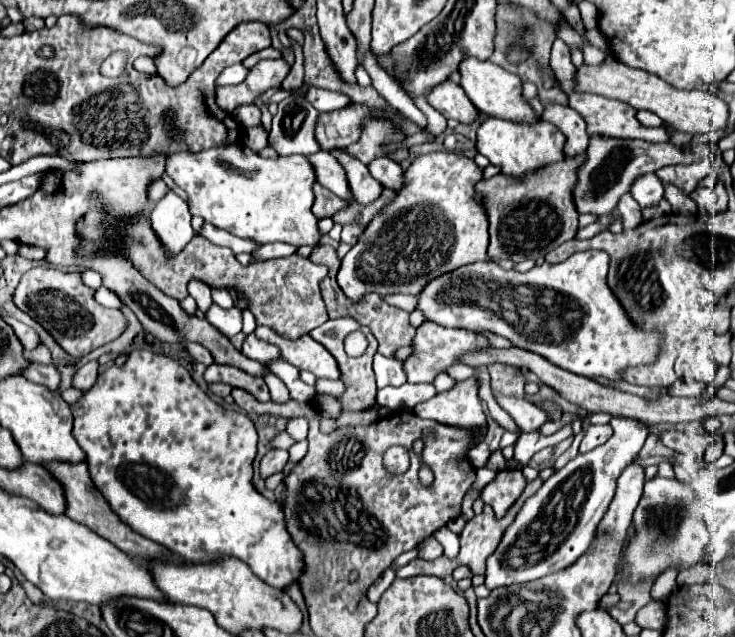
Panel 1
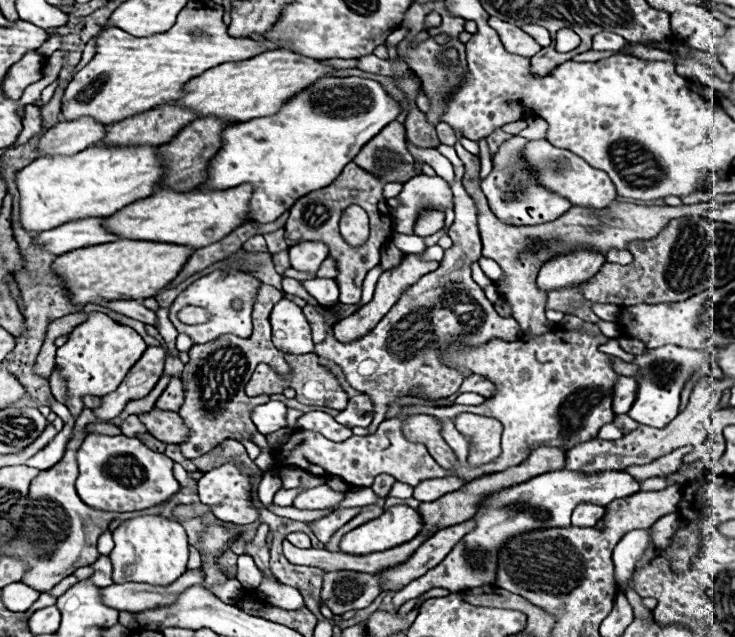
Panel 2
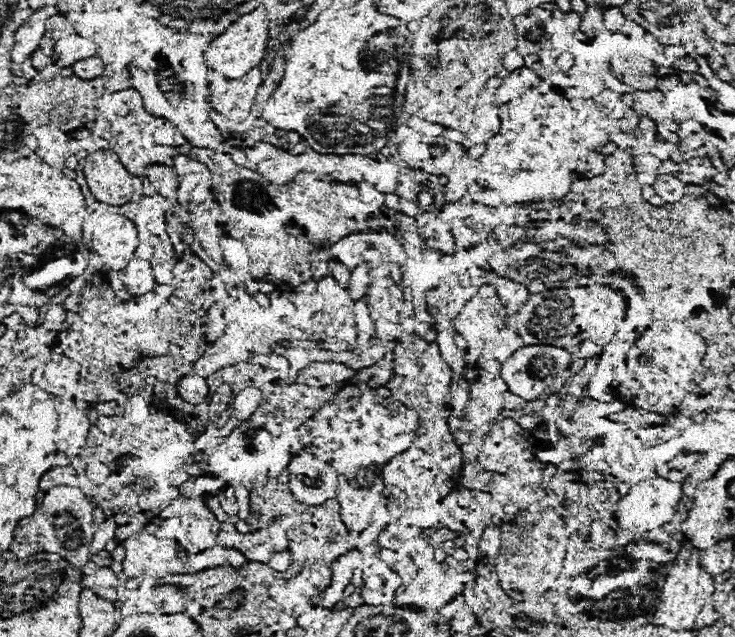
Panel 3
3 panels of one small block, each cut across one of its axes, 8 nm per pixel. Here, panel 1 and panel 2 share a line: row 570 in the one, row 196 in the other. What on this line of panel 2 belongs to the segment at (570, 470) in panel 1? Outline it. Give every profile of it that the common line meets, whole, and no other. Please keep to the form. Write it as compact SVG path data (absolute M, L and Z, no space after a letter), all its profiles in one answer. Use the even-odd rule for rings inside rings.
M514 136L512 140L504 142L500 150L494 154L494 170L488 174L486 180L482 180L482 192L488 198L490 210L510 226L536 226L540 222L552 222L560 218L560 214L566 214L572 204L566 198L560 198L558 194L548 192L546 188L538 186L534 176L528 172L528 166L524 164L524 158L520 150L526 146L526 138Z

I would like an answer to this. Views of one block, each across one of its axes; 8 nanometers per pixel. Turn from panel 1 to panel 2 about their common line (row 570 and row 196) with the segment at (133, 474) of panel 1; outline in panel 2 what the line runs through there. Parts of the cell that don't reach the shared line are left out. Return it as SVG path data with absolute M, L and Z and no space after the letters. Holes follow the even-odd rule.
M322 78L310 88L296 94L290 102L282 106L282 110L274 116L254 118L250 122L240 122L224 130L224 144L216 158L210 160L208 180L200 188L204 190L226 190L228 186L240 186L250 182L254 186L254 194L250 200L250 220L254 222L272 222L284 210L292 208L292 204L312 190L320 190L330 186L340 170L354 160L360 148L370 142L388 122L394 122L402 112L402 104L396 102L380 82L368 78Z

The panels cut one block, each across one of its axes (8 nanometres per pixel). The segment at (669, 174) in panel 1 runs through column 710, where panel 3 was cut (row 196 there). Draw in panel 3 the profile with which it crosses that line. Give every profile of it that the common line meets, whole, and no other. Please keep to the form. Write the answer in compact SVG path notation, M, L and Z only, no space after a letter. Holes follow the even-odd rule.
M148 166L146 168L146 178L152 182L152 186L166 198L176 196L180 178L174 168L170 166Z

